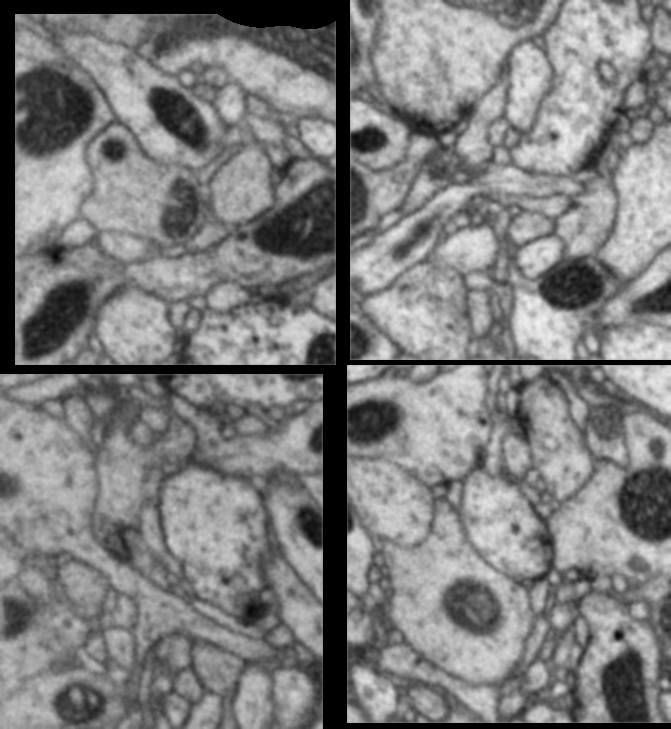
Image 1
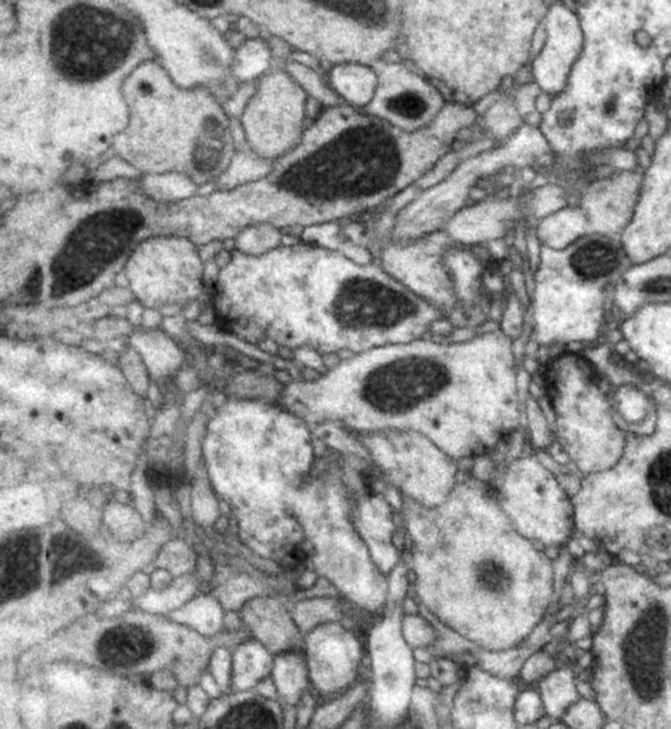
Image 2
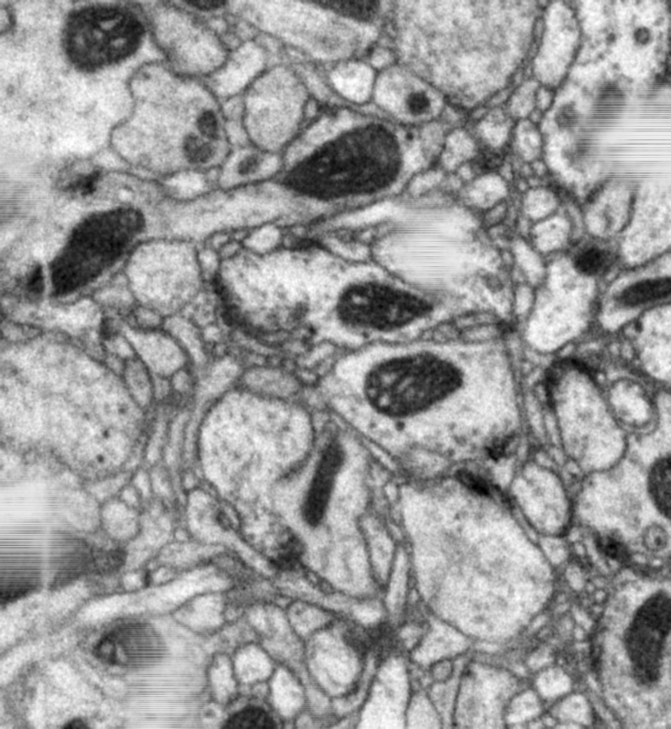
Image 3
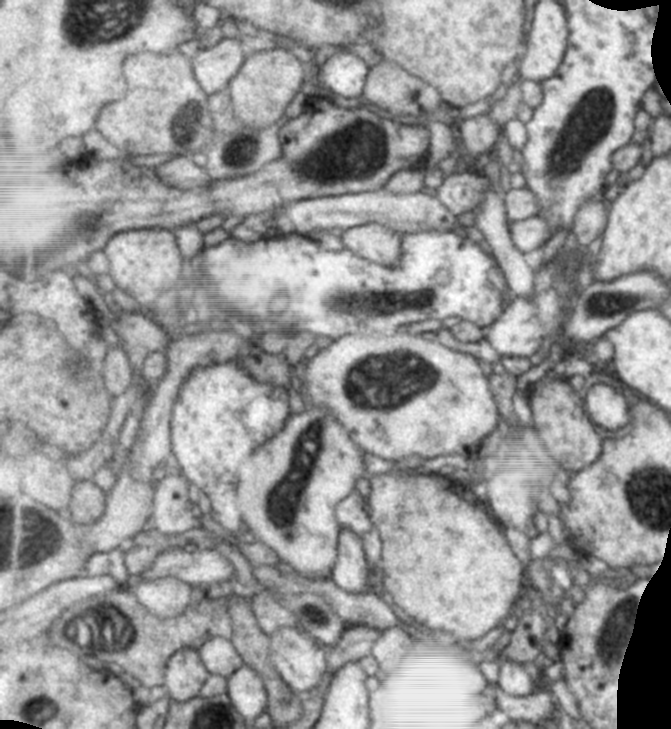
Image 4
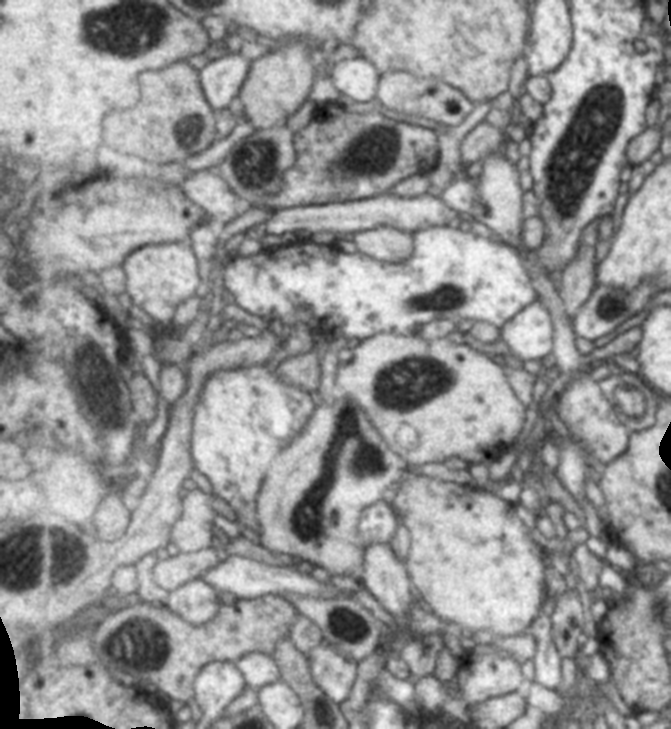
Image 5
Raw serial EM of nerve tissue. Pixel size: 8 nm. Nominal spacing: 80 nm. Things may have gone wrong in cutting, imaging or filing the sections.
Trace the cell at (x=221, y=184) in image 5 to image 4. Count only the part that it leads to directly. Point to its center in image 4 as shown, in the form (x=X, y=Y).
(x=181, y=173)

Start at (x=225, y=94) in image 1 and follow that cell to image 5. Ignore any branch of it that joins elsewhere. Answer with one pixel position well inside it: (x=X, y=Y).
(x=223, y=80)

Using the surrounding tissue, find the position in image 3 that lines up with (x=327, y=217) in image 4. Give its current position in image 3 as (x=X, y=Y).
(x=343, y=224)

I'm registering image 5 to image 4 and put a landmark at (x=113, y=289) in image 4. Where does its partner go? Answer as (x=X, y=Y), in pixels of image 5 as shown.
(x=132, y=305)

